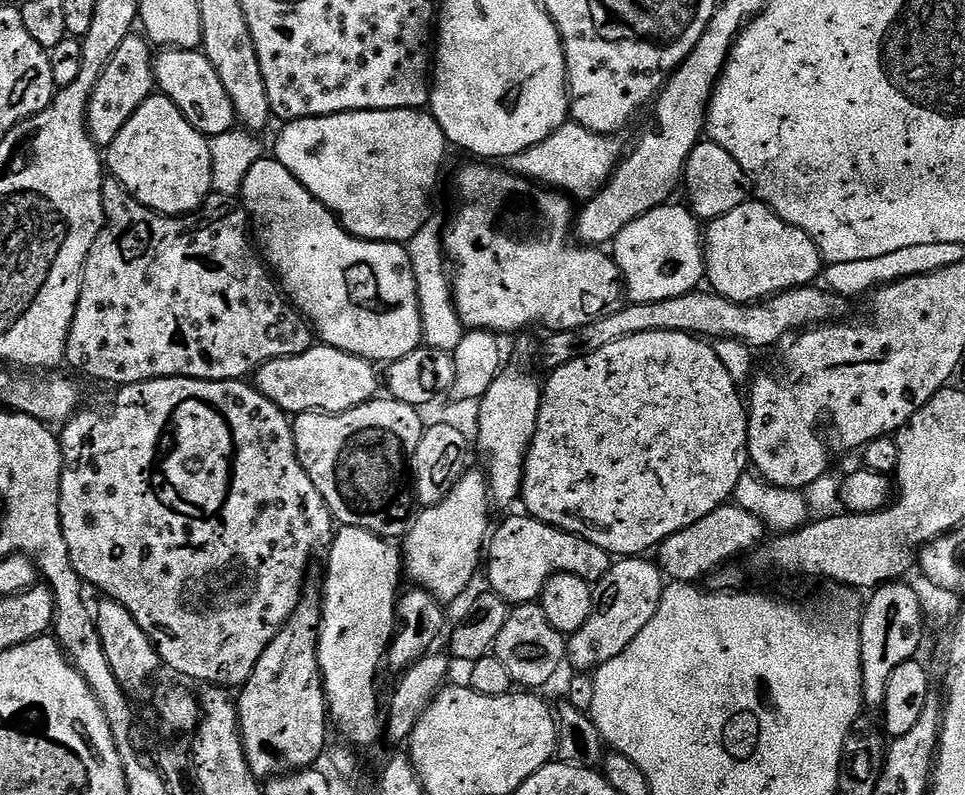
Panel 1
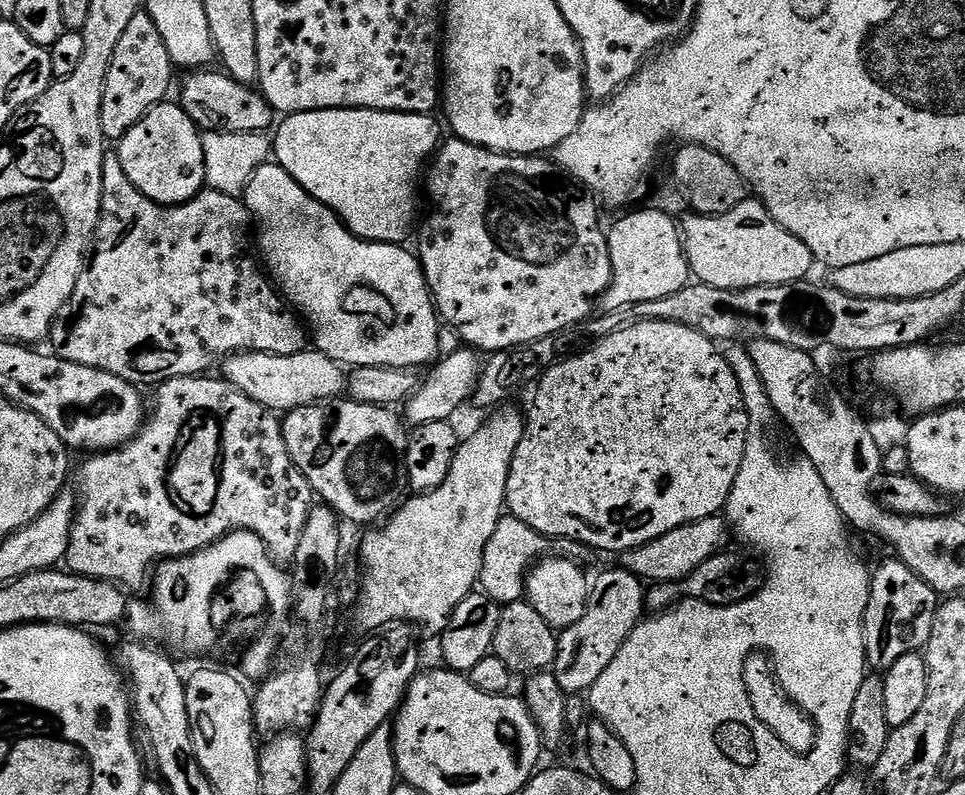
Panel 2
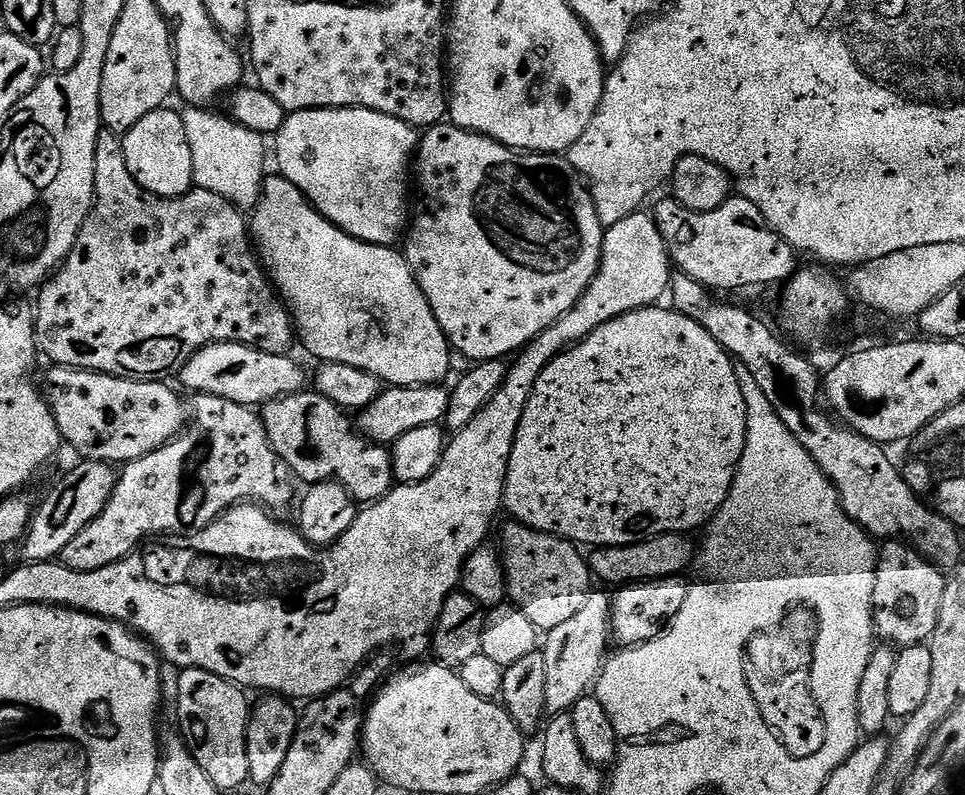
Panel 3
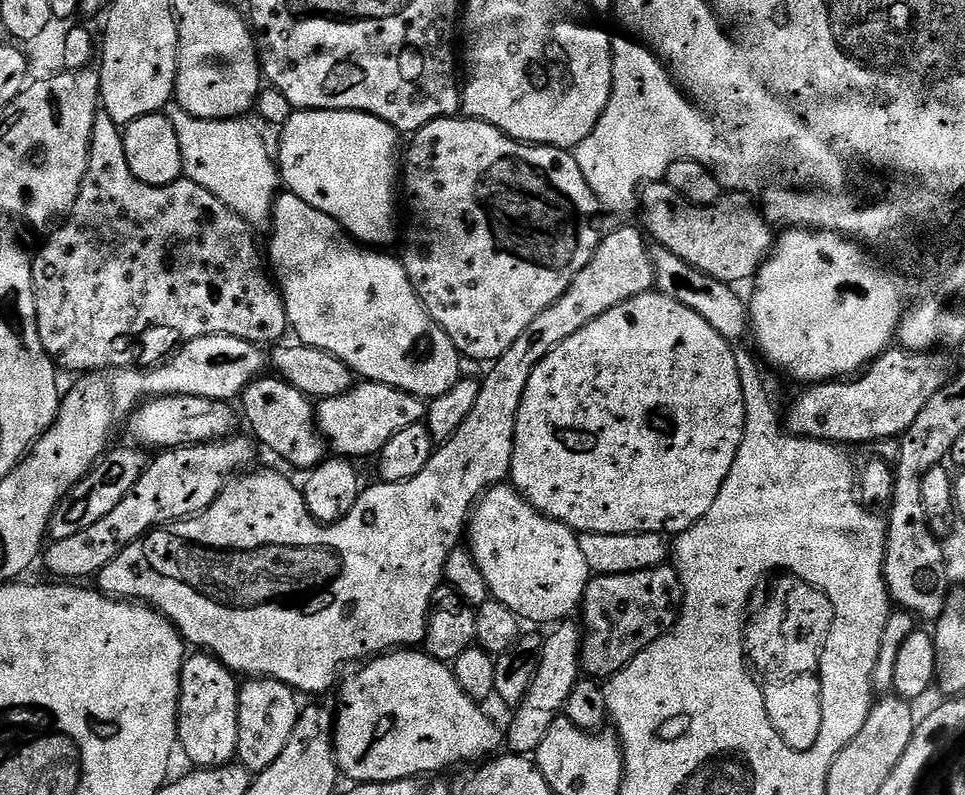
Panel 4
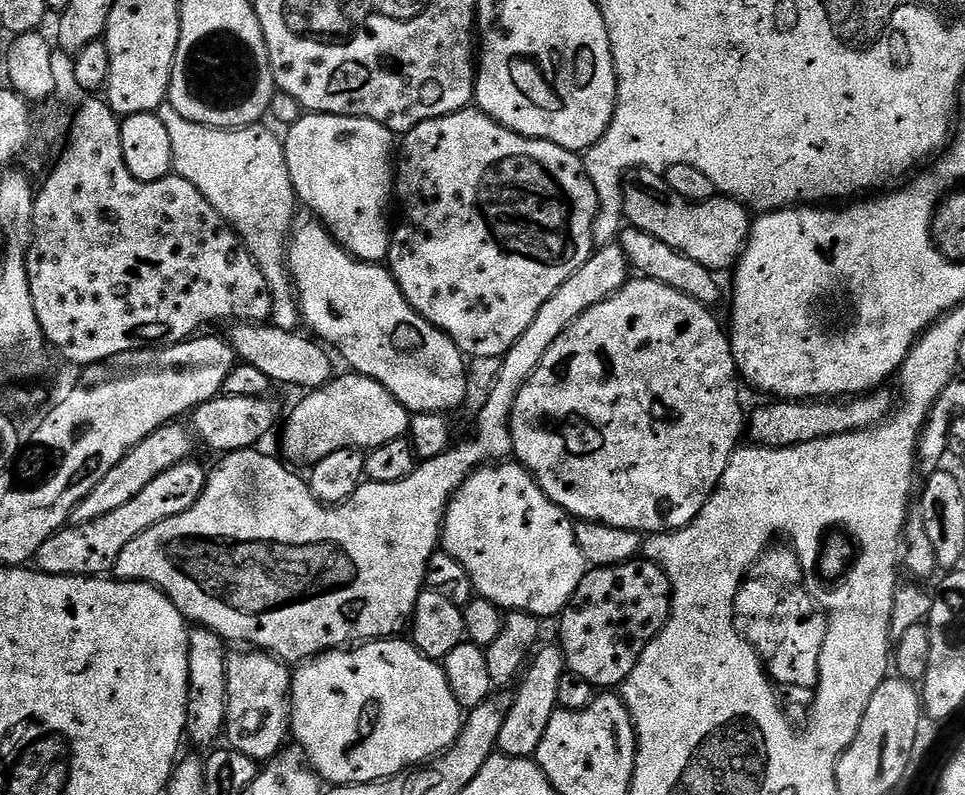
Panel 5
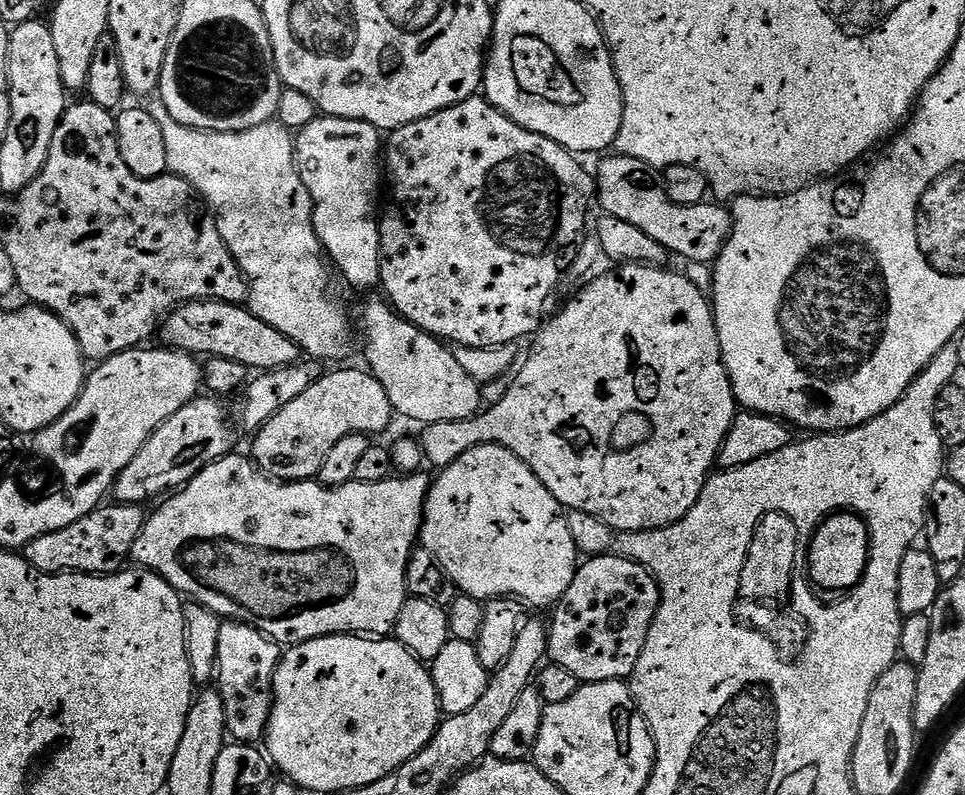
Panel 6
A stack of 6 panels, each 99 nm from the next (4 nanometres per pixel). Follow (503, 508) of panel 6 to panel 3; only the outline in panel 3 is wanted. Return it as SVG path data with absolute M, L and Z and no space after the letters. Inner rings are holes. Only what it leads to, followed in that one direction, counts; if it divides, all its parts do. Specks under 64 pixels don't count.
M508 522L504 528L502 559L506 596L511 603L534 622L538 630L562 626L586 606L588 593L593 591L594 577L588 567L585 553L570 540L552 536L548 532L535 532L525 524Z

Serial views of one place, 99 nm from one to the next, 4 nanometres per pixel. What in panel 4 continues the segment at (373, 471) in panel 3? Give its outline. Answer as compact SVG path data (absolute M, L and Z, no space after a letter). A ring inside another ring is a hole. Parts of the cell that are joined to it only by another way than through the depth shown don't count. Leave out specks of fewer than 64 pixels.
M272 374L251 380L240 393L238 404L244 407L244 416L252 427L251 435L261 445L264 443L278 459L303 470L311 470L325 459L326 444L318 429L313 401L285 380Z

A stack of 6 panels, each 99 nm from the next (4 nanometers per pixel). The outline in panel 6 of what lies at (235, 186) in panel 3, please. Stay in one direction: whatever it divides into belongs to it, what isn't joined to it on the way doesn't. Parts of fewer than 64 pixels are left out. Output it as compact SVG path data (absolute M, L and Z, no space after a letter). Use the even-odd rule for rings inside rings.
M158 98L149 99L146 107L150 118L154 118L162 129L168 172L192 184L192 189L215 216L222 242L226 242L236 265L244 271L248 279L246 306L249 310L262 318L266 326L274 326L278 334L286 334L286 338L299 346L305 357L316 362L342 359L352 348L352 320L343 302L332 293L333 273L314 230L312 199L296 169L293 133L279 122L269 122L241 132L207 132L182 126L182 122L178 122L178 118L174 118Z

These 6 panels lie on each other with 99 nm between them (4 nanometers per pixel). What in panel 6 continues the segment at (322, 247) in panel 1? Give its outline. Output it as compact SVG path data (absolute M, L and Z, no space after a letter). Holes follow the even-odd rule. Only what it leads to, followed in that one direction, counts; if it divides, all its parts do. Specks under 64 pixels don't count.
M372 300L364 308L367 367L376 380L382 382L393 413L397 417L417 420L420 426L473 419L482 408L482 388L470 374L466 374L466 370L462 370L462 366L458 366L455 351L445 341L437 340L405 320L391 303L380 300Z

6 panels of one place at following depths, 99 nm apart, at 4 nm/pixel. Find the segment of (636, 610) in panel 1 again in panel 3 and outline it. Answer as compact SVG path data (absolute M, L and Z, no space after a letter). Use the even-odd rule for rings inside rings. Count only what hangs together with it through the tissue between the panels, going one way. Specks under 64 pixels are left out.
M593 590L588 593L586 606L562 622L562 626L547 629L542 640L542 651L546 658L546 702L545 709L552 714L571 713L578 698L593 691L596 679L604 666L612 635L612 596Z

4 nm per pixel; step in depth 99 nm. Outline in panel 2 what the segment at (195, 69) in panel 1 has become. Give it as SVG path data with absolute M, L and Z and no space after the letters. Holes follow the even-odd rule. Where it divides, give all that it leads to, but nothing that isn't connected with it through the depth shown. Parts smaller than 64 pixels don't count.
M192 70L185 75L188 77L185 78L178 97L178 103L184 113L204 132L267 133L273 127L274 113L264 93L255 87L239 84L223 70L212 71Z

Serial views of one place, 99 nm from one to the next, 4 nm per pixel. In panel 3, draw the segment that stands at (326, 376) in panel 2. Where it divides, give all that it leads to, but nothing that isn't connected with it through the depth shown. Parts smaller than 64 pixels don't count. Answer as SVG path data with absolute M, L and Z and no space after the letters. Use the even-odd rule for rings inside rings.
M208 344L184 363L178 379L192 394L217 396L230 402L260 406L279 396L288 396L305 387L304 368L291 355L266 354L248 344Z

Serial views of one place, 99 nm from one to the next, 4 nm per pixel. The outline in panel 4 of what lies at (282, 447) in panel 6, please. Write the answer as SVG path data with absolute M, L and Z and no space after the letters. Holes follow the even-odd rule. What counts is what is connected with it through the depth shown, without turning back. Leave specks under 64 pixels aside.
M360 382L346 394L338 394L329 400L319 401L315 409L316 422L321 437L327 447L332 448L337 457L357 458L378 454L398 430L406 430L406 426L421 423L426 416L426 404L418 396L408 392L400 392L385 384Z

